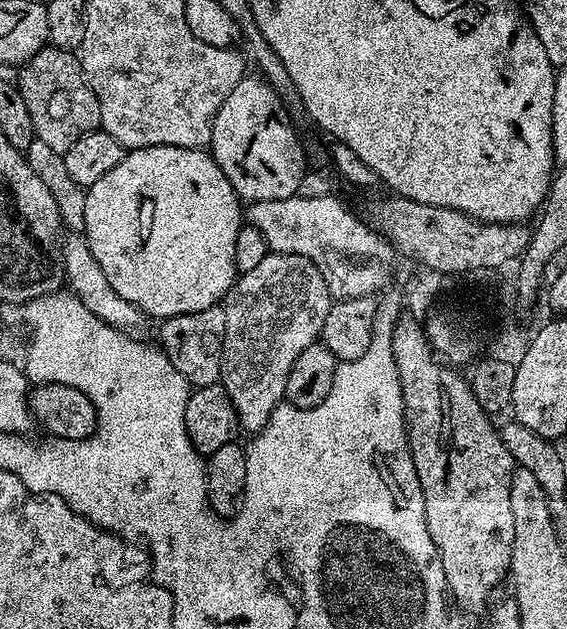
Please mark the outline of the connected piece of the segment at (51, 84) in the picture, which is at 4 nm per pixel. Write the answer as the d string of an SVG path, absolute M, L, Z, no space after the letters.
M48 44L38 50L30 60L23 63L18 74L17 85L25 100L25 108L29 108L29 116L33 120L36 139L49 144L54 152L64 155L81 136L100 129L101 108L99 101L90 86L87 85L80 59L72 51L60 50L59 47Z

